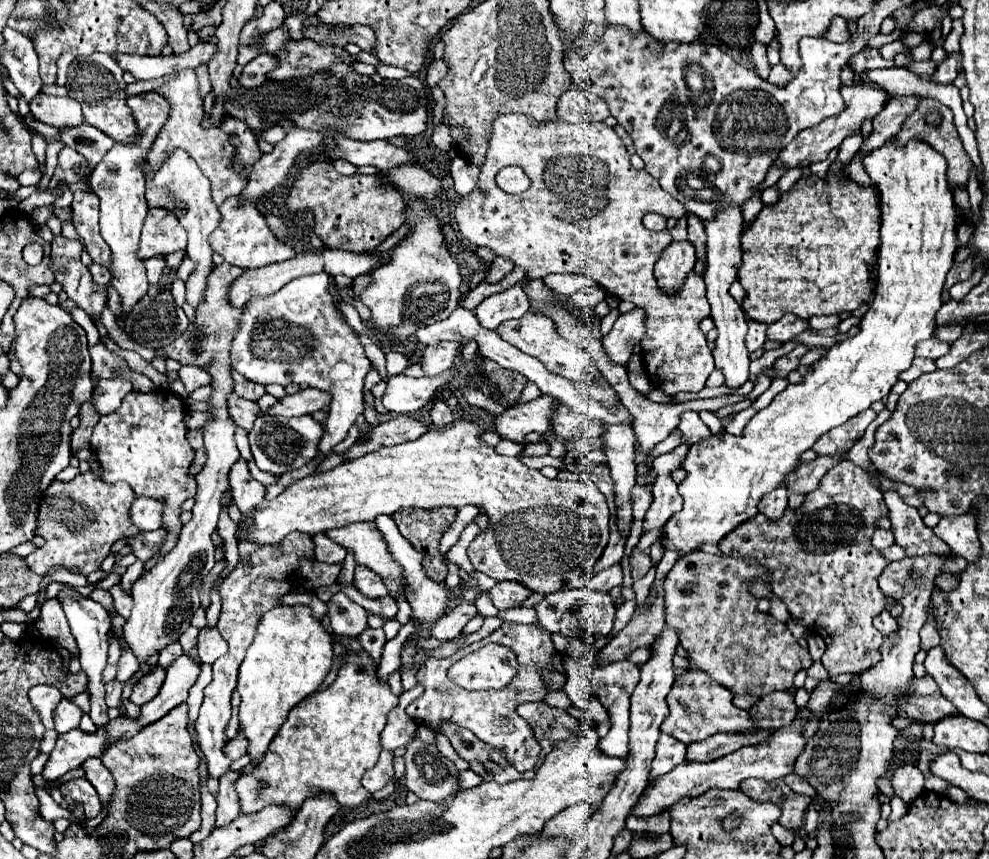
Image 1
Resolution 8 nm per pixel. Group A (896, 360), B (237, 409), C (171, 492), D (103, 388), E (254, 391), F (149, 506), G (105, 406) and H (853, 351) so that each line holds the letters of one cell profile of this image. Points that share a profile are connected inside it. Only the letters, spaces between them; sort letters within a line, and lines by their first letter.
A H
B
C
D G
E
F

